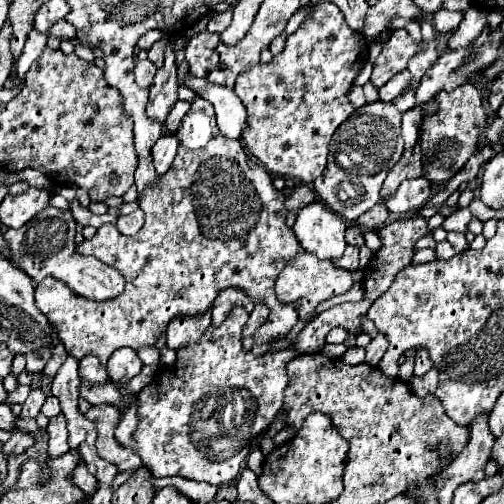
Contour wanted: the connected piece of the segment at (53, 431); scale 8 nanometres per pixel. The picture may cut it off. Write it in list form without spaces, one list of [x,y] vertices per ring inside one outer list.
[[[59,414],[57,418],[51,418],[49,420],[49,426],[47,426],[47,432],[49,432],[49,446],[47,446],[47,454],[49,458],[59,458],[61,454],[65,454],[69,450],[69,444],[67,444],[67,426],[65,426],[65,416]]]

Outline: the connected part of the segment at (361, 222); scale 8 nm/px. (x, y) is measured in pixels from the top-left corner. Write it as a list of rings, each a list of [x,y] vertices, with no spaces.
[[[377,204],[373,210],[365,212],[361,218],[357,218],[353,222],[353,226],[359,226],[363,232],[365,230],[379,230],[379,226],[385,226],[387,218],[389,218],[389,210],[385,210],[385,204]]]

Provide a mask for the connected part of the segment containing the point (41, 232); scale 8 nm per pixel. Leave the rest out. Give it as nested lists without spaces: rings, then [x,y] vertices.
[[[53,206],[45,208],[41,214],[31,218],[19,230],[9,228],[3,232],[3,240],[9,246],[9,260],[15,266],[19,266],[23,272],[27,272],[35,280],[35,284],[39,284],[43,278],[51,276],[51,278],[67,284],[69,290],[73,290],[75,294],[79,294],[83,298],[97,300],[97,302],[117,298],[125,288],[123,276],[117,272],[115,266],[109,266],[109,264],[97,260],[95,256],[79,254],[73,236],[75,236],[75,220],[73,220],[71,212],[63,212]]]

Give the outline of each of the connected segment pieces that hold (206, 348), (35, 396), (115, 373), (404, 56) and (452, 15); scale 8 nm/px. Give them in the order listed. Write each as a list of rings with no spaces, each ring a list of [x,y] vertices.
[[[233,310],[233,314],[229,314],[221,326],[209,326],[197,346],[179,350],[177,362],[173,366],[161,368],[155,378],[137,394],[139,424],[133,432],[133,452],[141,456],[143,466],[147,466],[155,478],[181,476],[223,486],[237,478],[245,458],[261,446],[265,430],[283,406],[283,390],[287,386],[285,364],[299,352],[287,350],[265,356],[245,352],[241,348],[241,328],[247,318],[249,314],[245,314],[245,310]]]
[[[31,390],[29,398],[23,402],[23,410],[21,410],[19,418],[37,418],[37,414],[41,412],[43,402],[45,402],[43,390]]]
[[[121,348],[121,350],[113,352],[113,356],[109,358],[105,368],[107,368],[109,378],[113,378],[115,382],[127,382],[127,380],[131,380],[133,376],[137,376],[141,372],[143,362],[139,360],[135,350]]]
[[[405,28],[395,30],[393,36],[389,38],[389,42],[385,42],[385,46],[373,66],[373,74],[371,74],[369,82],[379,90],[393,74],[407,68],[407,62],[415,54],[415,50],[417,50],[417,46],[415,46],[415,40],[411,38],[411,34]]]
[[[449,10],[435,12],[435,28],[439,32],[451,32],[451,30],[455,30],[461,20],[463,20],[463,12],[449,12]]]

